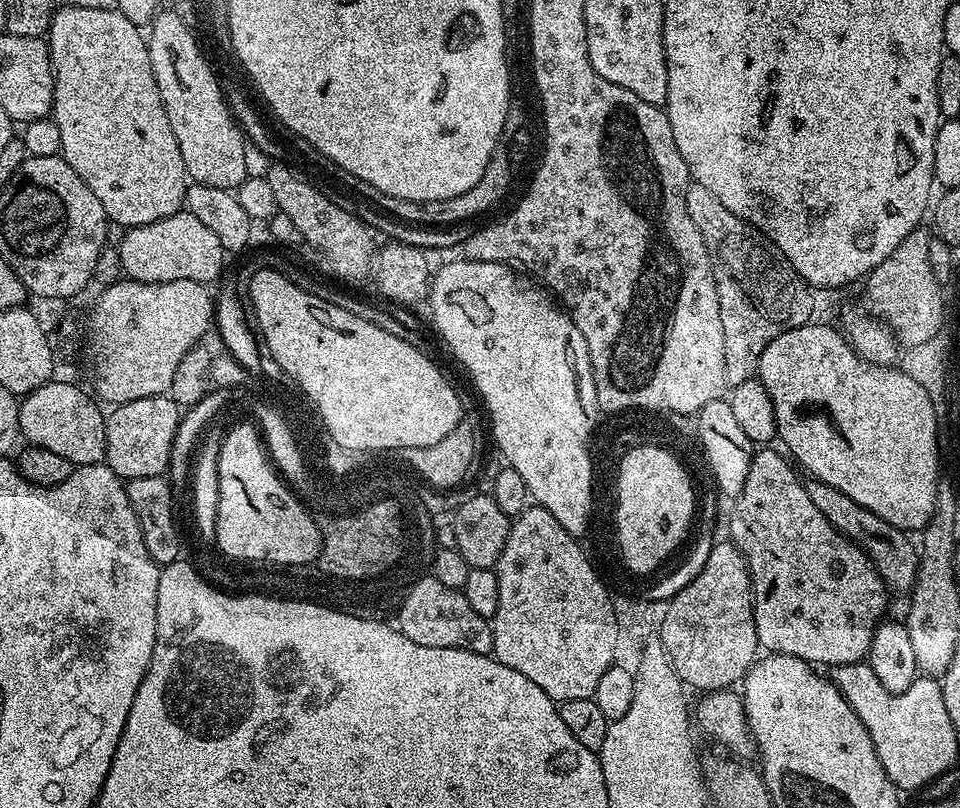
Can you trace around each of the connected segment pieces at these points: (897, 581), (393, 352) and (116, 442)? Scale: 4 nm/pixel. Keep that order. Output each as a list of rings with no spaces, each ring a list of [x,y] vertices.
[[[809,479],[806,487],[810,494],[810,502],[818,506],[818,514],[822,514],[822,518],[826,518],[826,522],[830,522],[834,530],[841,532],[867,554],[872,565],[876,567],[877,574],[882,578],[885,589],[893,593],[894,591],[907,593],[912,583],[916,581],[916,571],[920,561],[920,553],[913,537],[903,532],[901,528],[890,526],[890,522],[882,522],[878,514],[870,514],[870,510],[858,506],[854,498],[846,498],[842,490],[834,490],[834,486],[826,482]]]
[[[274,269],[257,271],[250,282],[247,299],[250,301],[251,311],[254,313],[254,323],[262,326],[262,334],[266,338],[266,346],[270,346],[270,354],[274,354],[278,364],[284,364],[284,369],[290,371],[292,377],[300,379],[302,388],[308,388],[310,398],[317,404],[318,410],[324,411],[326,427],[332,428],[330,434],[334,436],[334,442],[338,442],[339,445],[362,452],[386,450],[388,447],[434,446],[434,442],[446,438],[446,434],[450,434],[450,430],[454,430],[454,426],[461,424],[460,396],[452,389],[451,382],[440,373],[439,366],[427,356],[429,354],[427,351],[410,346],[410,342],[402,342],[402,338],[394,338],[394,334],[386,334],[386,330],[382,330],[382,326],[374,326],[374,322],[366,322],[366,318],[358,318],[357,315],[323,301],[322,298],[316,298],[311,294],[306,294],[303,290],[298,290],[298,286],[294,286],[289,278]]]
[[[171,395],[151,396],[150,398],[134,398],[134,402],[115,405],[107,413],[104,421],[106,430],[106,450],[104,460],[110,470],[121,480],[127,482],[134,478],[154,478],[167,473],[168,463],[172,460],[172,447],[176,444],[176,431],[180,428],[181,405]]]

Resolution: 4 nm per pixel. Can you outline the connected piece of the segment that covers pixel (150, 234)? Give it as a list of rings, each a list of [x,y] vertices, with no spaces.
[[[187,210],[175,212],[158,222],[129,228],[123,234],[118,247],[124,276],[129,280],[141,280],[143,284],[189,280],[208,286],[211,280],[219,281],[225,271],[226,253],[222,242],[218,242],[215,234]]]

